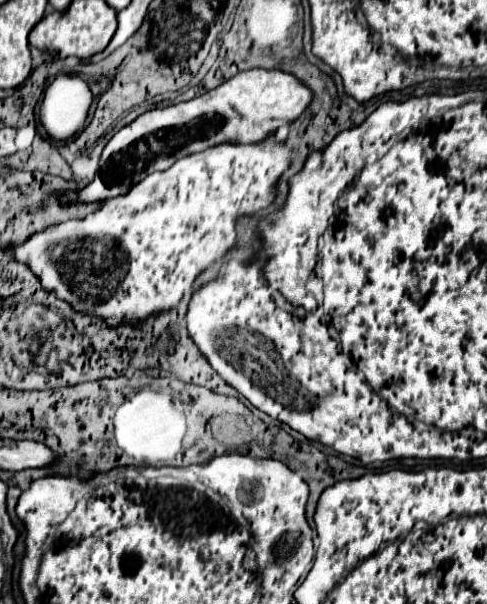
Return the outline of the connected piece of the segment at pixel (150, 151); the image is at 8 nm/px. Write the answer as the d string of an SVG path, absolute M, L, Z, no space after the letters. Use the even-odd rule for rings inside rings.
M262 68L240 72L188 102L156 106L114 132L100 154L100 170L94 180L80 190L60 192L58 202L60 206L70 206L76 202L88 204L114 198L128 192L146 174L166 170L184 154L194 154L220 142L258 142L282 124L296 120L310 100L312 90L292 74Z

